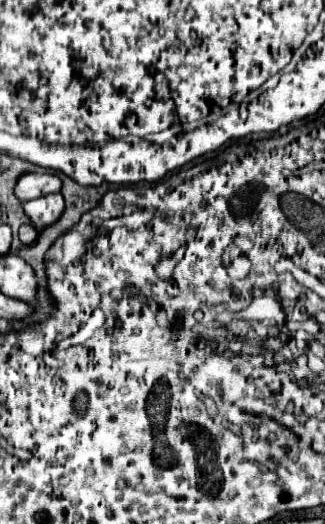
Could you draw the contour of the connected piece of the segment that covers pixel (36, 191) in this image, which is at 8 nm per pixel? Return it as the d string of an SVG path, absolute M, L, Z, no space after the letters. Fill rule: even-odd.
M28 173L20 177L16 185L16 197L22 201L30 201L42 195L58 193L62 189L62 181L54 173Z

